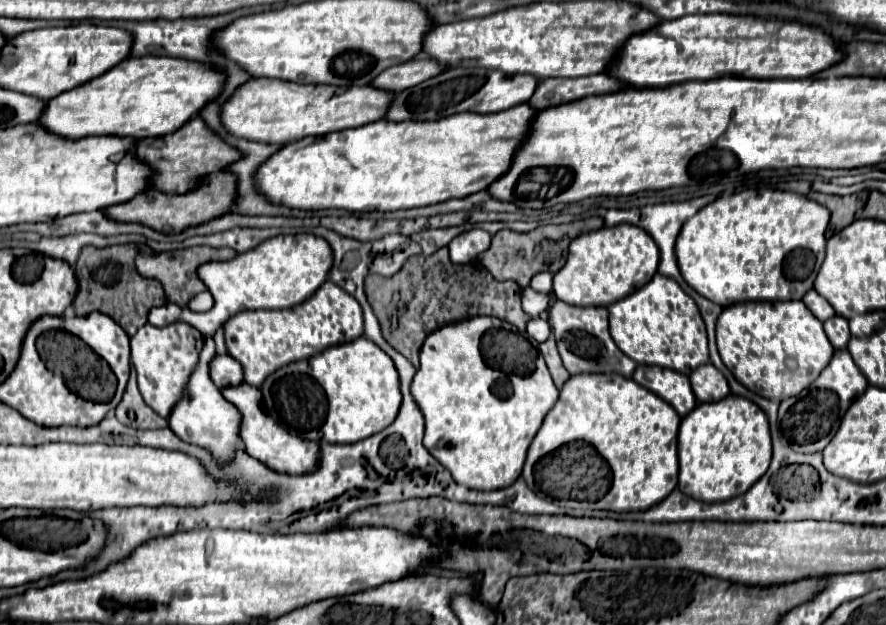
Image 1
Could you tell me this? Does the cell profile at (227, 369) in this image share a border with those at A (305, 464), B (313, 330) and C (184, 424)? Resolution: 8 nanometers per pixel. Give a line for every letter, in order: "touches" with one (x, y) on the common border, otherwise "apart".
A: touches (231, 385)
B: touches (239, 364)
C: touches (209, 373)

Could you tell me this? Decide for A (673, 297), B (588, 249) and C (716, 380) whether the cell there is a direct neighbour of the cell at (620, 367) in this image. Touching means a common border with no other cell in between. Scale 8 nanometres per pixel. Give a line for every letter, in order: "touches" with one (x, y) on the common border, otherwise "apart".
A: touches (615, 341)
B: touches (580, 305)
C: apart

